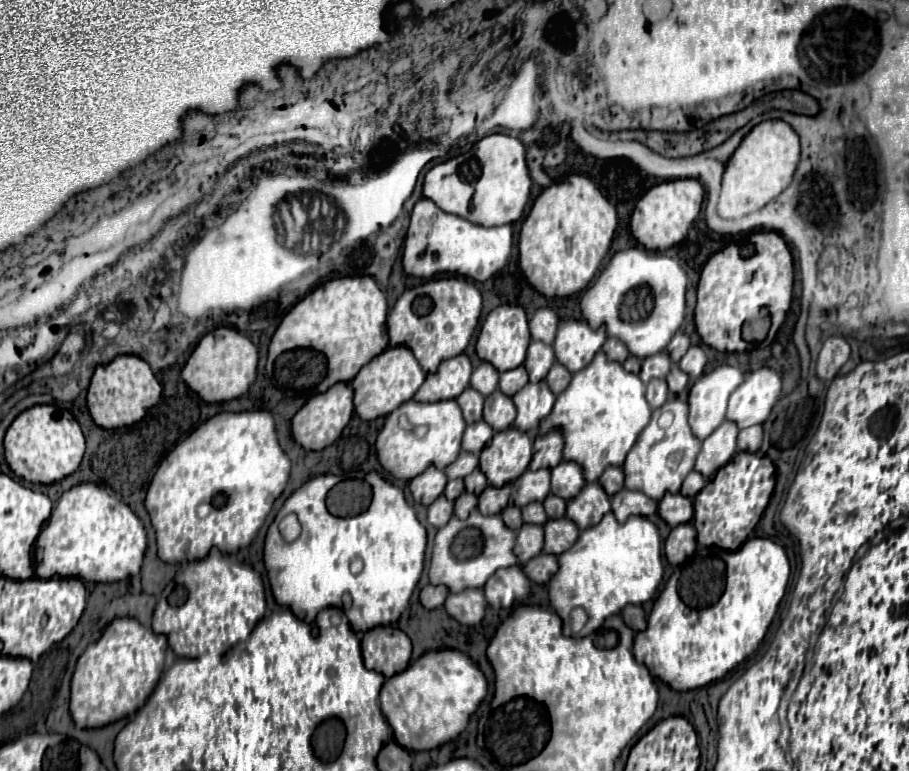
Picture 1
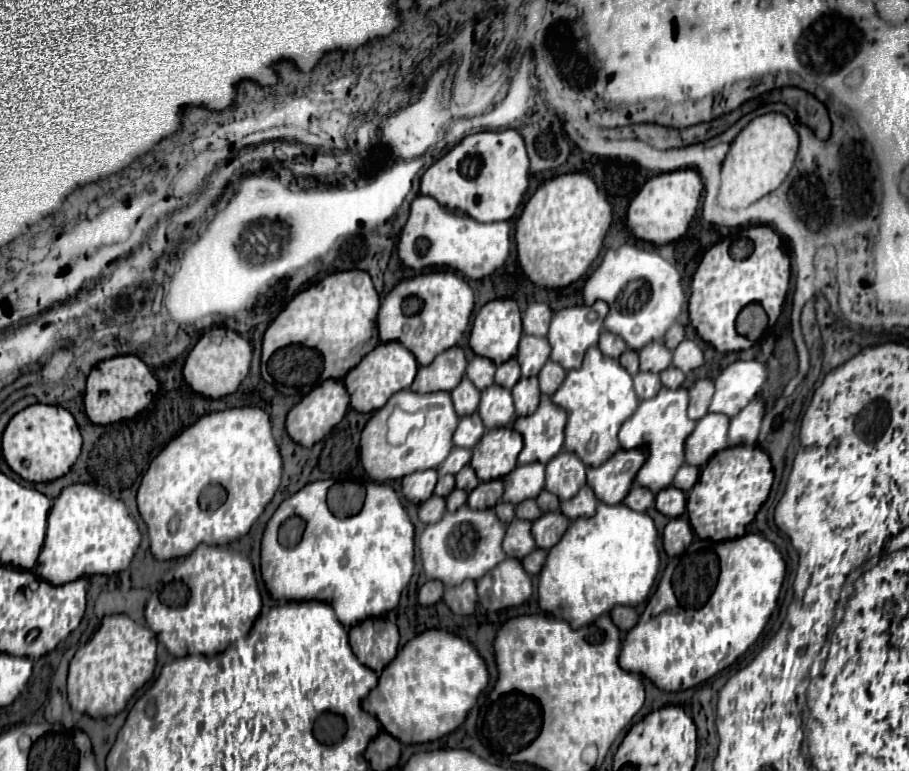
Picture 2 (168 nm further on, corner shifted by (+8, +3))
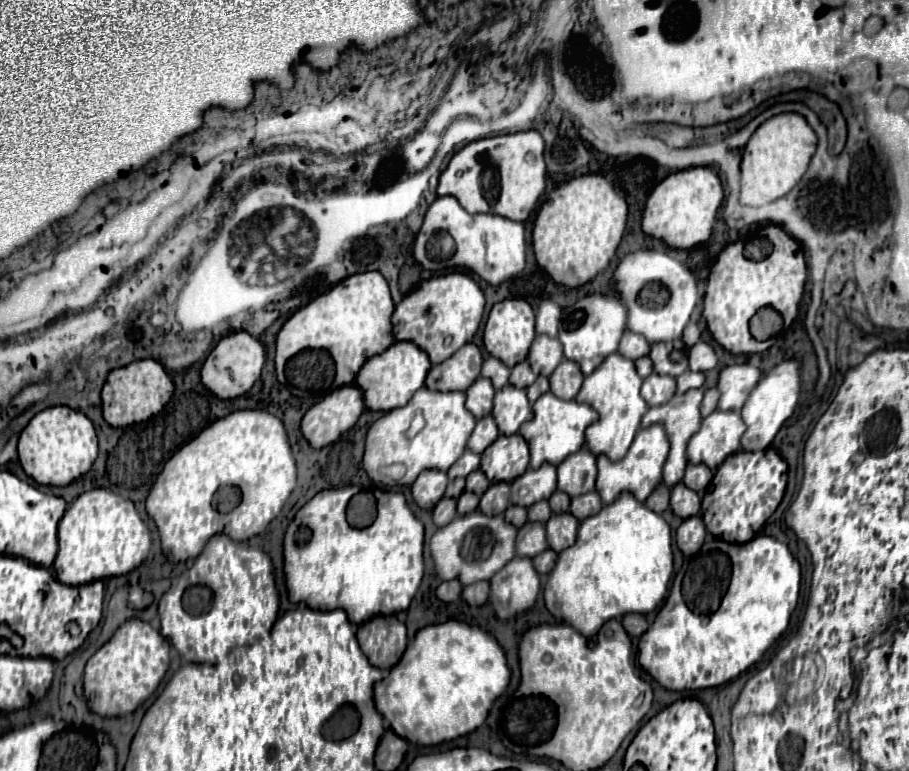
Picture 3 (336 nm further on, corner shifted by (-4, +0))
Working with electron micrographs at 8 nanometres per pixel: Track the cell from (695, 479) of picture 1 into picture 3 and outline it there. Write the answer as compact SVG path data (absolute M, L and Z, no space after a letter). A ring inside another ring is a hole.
M688 464L682 482L688 488L692 488L694 492L702 494L706 490L706 486L710 484L710 480L712 480L712 470L710 468L706 468L704 464Z

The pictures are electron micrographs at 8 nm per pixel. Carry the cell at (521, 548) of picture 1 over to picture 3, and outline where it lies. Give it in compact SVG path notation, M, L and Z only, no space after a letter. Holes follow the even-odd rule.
M526 522L520 530L518 530L518 538L516 538L516 554L520 558L534 558L540 552L544 552L548 548L546 544L546 532L544 532L544 524L534 524L534 522Z

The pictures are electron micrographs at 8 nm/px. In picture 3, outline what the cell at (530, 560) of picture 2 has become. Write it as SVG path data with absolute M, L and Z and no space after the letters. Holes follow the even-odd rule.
M550 548L544 550L542 554L538 554L536 558L532 558L534 568L536 568L540 574L548 574L548 572L554 568L556 560L558 560L558 554L556 554L554 550L550 550Z

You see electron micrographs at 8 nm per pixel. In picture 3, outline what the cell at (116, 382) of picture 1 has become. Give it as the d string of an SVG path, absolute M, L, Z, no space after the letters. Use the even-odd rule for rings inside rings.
M156 360L130 362L128 366L112 370L106 378L106 384L102 388L104 420L112 428L146 422L148 418L152 418L154 414L158 414L164 408L164 404L172 398L172 394L174 394L174 384L168 378L168 374L164 372L162 364L158 364Z

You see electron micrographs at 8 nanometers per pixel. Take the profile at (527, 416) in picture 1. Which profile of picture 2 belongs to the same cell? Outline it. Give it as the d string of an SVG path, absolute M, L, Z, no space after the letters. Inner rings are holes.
M522 377L512 387L512 397L514 397L516 415L530 415L530 413L534 413L536 407L538 407L538 401L540 401L538 379L536 377L528 377L528 379Z

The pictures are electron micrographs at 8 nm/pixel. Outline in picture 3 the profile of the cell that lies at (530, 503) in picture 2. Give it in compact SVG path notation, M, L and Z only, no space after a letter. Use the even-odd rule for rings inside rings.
M540 500L538 504L532 504L528 508L528 520L530 522L542 522L544 524L550 516L552 516L552 512L550 512L550 506L546 500Z

